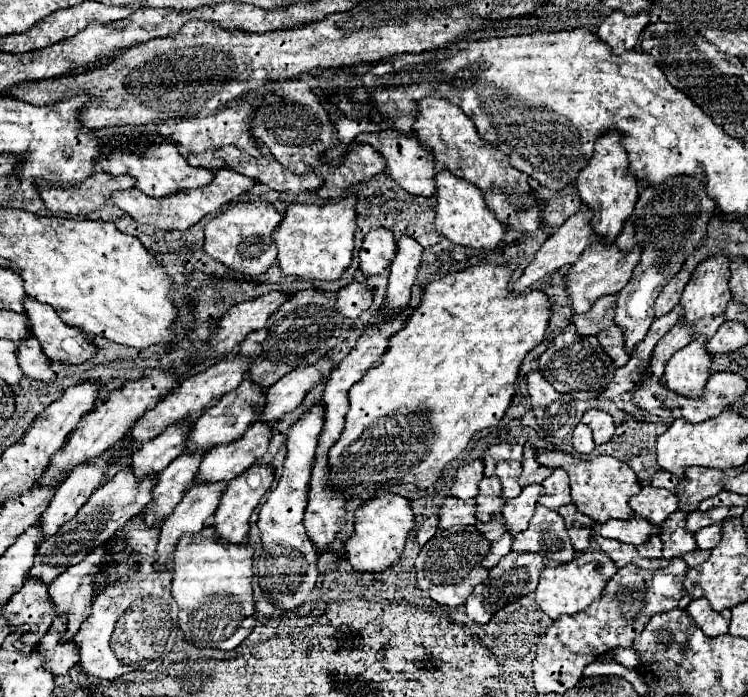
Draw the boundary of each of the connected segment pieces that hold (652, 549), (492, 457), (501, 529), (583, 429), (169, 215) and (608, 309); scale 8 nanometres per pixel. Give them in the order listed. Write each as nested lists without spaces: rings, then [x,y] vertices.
[[[658,536],[650,538],[650,542],[644,542],[644,544],[636,546],[636,548],[646,558],[662,558],[662,540]]]
[[[496,444],[496,446],[490,446],[486,458],[484,458],[484,474],[486,476],[492,476],[494,470],[496,470],[496,464],[502,462],[502,460],[516,460],[516,462],[522,462],[522,446],[518,444]]]
[[[500,514],[494,515],[492,520],[486,522],[486,524],[478,522],[478,528],[482,530],[482,534],[486,534],[486,538],[488,538],[490,542],[497,541],[507,532],[505,524],[502,519],[500,519]]]
[[[578,424],[572,432],[572,446],[578,454],[590,454],[594,450],[594,440],[592,440],[592,432],[586,424]]]
[[[222,168],[218,172],[214,172],[214,180],[198,190],[184,190],[178,192],[174,196],[166,196],[166,198],[150,198],[146,194],[142,194],[138,188],[132,190],[124,190],[114,194],[114,204],[118,208],[122,208],[126,214],[130,214],[138,224],[152,224],[160,230],[186,230],[192,228],[194,224],[198,224],[206,214],[214,214],[220,208],[228,206],[230,202],[234,202],[240,194],[244,194],[246,190],[250,190],[256,182],[232,168]]]
[[[602,296],[594,302],[590,312],[578,318],[572,318],[578,328],[578,334],[596,336],[602,330],[608,330],[610,326],[614,326],[614,306],[616,306],[616,296]]]

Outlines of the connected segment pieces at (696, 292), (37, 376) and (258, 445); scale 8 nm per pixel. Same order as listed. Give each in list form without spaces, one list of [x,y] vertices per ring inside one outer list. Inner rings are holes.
[[[710,258],[710,262],[702,262],[702,266],[698,266],[698,270],[694,270],[694,278],[690,278],[690,282],[686,284],[686,290],[680,300],[684,314],[678,318],[676,326],[662,338],[662,342],[658,342],[658,346],[654,348],[654,358],[650,362],[650,372],[654,376],[660,378],[664,374],[664,366],[672,358],[672,354],[678,352],[680,348],[688,346],[688,342],[692,342],[694,336],[712,338],[716,334],[718,326],[724,322],[724,310],[730,302],[730,288],[728,288],[730,268],[728,268],[728,264],[730,262],[726,262],[726,258]]]
[[[28,338],[18,344],[18,358],[24,374],[38,382],[48,382],[54,378],[54,370],[50,368],[50,360],[46,358],[40,342],[36,338]]]
[[[254,422],[250,430],[246,430],[242,440],[232,442],[230,446],[218,446],[218,450],[210,450],[210,454],[204,454],[192,486],[232,480],[248,470],[260,456],[266,454],[272,426],[274,422],[270,422],[270,426],[258,426],[258,422]]]

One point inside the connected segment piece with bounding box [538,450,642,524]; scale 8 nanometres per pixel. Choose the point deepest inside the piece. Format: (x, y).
(601, 487)

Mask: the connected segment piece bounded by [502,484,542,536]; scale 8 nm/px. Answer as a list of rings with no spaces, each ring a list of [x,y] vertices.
[[[528,484],[522,488],[518,498],[506,500],[502,516],[504,516],[512,536],[526,530],[530,518],[534,516],[534,506],[536,506],[540,496],[542,496],[542,486],[540,484]]]

